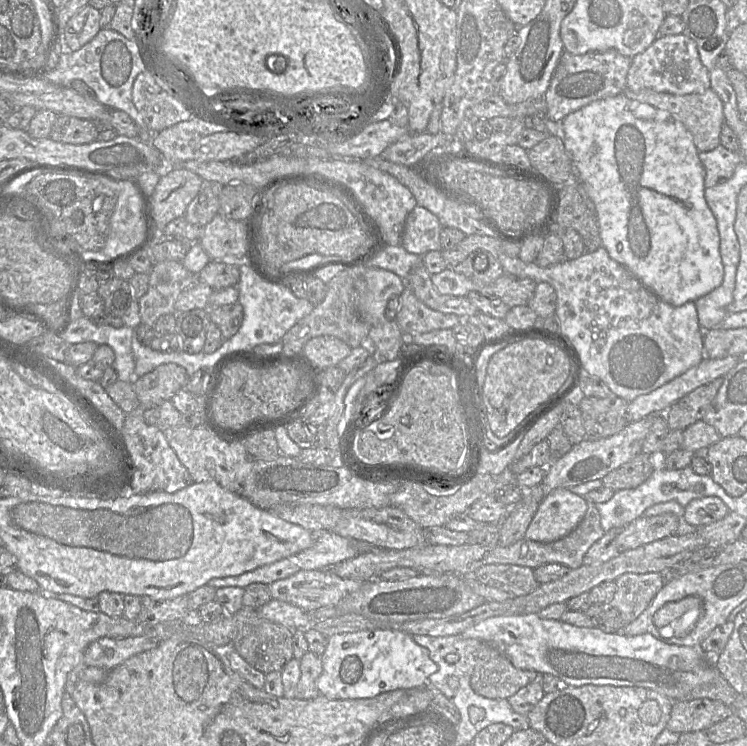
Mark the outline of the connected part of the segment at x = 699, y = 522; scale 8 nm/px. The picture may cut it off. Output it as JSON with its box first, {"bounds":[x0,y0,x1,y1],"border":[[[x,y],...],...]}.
{"bounds":[684,496,730,527],"border":[[[716,496],[693,499],[684,509],[685,521],[699,527],[719,521],[730,512],[724,502]]]}

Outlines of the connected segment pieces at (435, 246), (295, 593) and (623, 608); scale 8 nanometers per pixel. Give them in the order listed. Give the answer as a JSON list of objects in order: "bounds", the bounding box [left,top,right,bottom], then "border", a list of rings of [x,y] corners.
[{"bounds":[401,205,443,256],"border":[[[416,205],[407,215],[401,245],[409,253],[424,256],[430,251],[442,251],[440,233],[443,226],[430,211]]]},{"bounds":[269,570,365,613],"border":[[[324,570],[299,571],[269,584],[272,599],[293,604],[311,613],[317,609],[336,606],[348,594],[365,582],[341,578]]]},{"bounds":[610,572,665,626],"border":[[[659,572],[624,573],[614,582],[617,589],[610,606],[620,612],[626,626],[650,605],[665,584],[665,576]]]}]

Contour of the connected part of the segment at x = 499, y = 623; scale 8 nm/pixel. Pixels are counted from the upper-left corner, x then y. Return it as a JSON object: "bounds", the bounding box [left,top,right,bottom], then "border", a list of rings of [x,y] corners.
{"bounds":[461,613,722,702],"border":[[[537,613],[490,617],[466,629],[461,635],[495,646],[516,668],[533,670],[539,675],[554,675],[573,687],[584,685],[643,687],[665,695],[675,702],[683,701],[683,695],[694,687],[713,684],[722,678],[714,665],[714,657],[700,646],[667,644],[651,634],[627,636],[623,633],[606,633],[597,627],[577,627],[562,620],[543,619]]]}

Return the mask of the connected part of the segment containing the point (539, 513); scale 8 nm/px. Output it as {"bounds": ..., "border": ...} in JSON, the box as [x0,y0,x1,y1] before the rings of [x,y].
{"bounds":[525,488,587,543],"border":[[[556,488],[540,502],[525,532],[525,538],[542,543],[557,541],[579,525],[587,507],[584,496],[568,488]]]}

